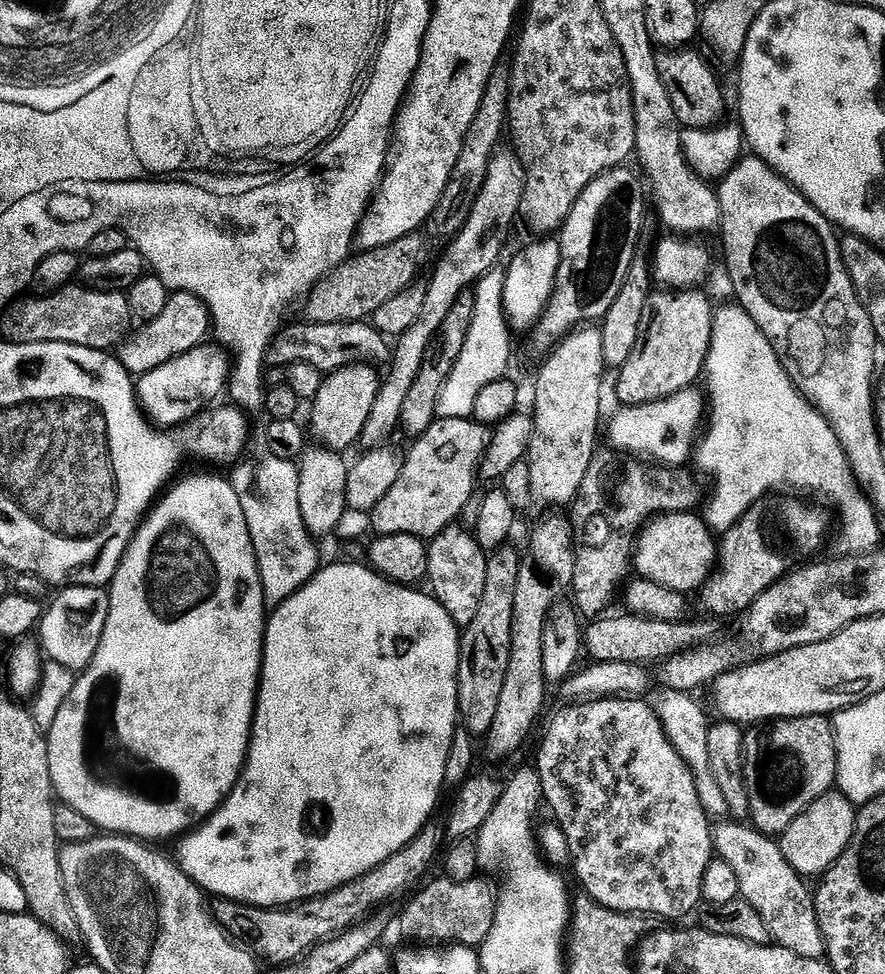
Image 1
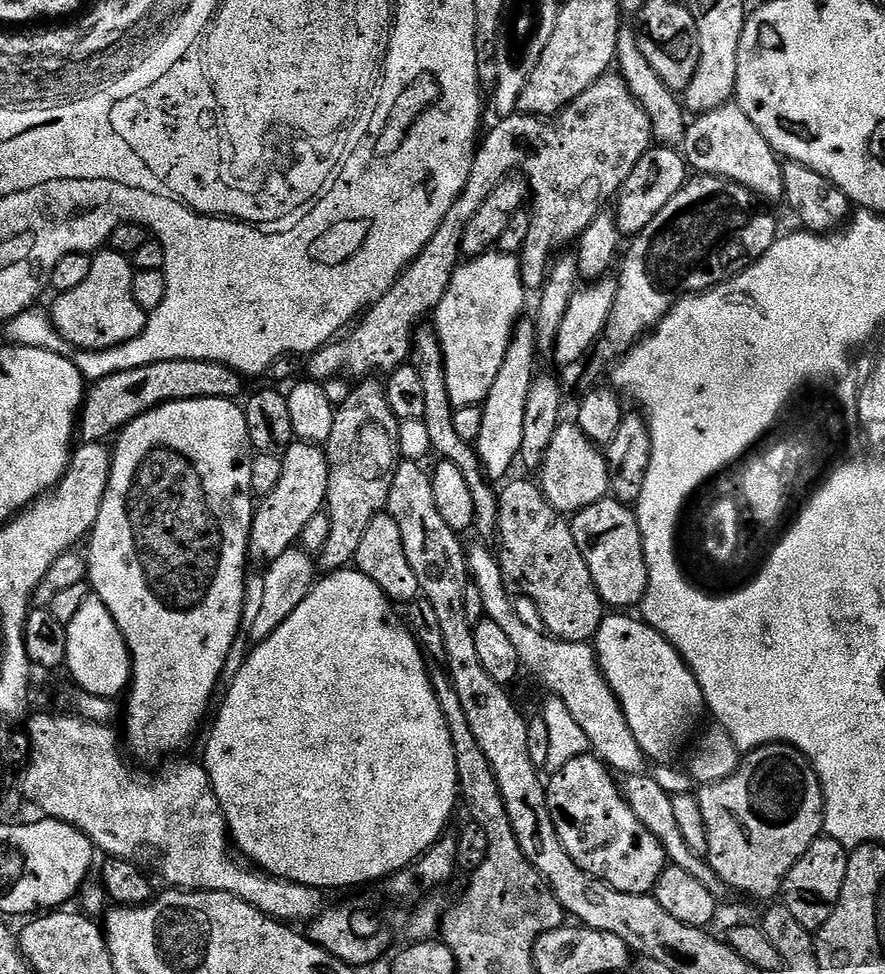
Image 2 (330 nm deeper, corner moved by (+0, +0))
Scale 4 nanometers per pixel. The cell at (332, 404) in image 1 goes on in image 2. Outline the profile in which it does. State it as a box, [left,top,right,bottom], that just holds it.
[248,442,328,566]

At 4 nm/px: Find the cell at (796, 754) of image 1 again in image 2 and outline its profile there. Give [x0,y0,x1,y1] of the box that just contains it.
[698,742,824,896]

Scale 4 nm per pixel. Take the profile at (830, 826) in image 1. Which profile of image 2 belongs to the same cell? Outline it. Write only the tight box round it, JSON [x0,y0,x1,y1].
[782,834,849,930]

